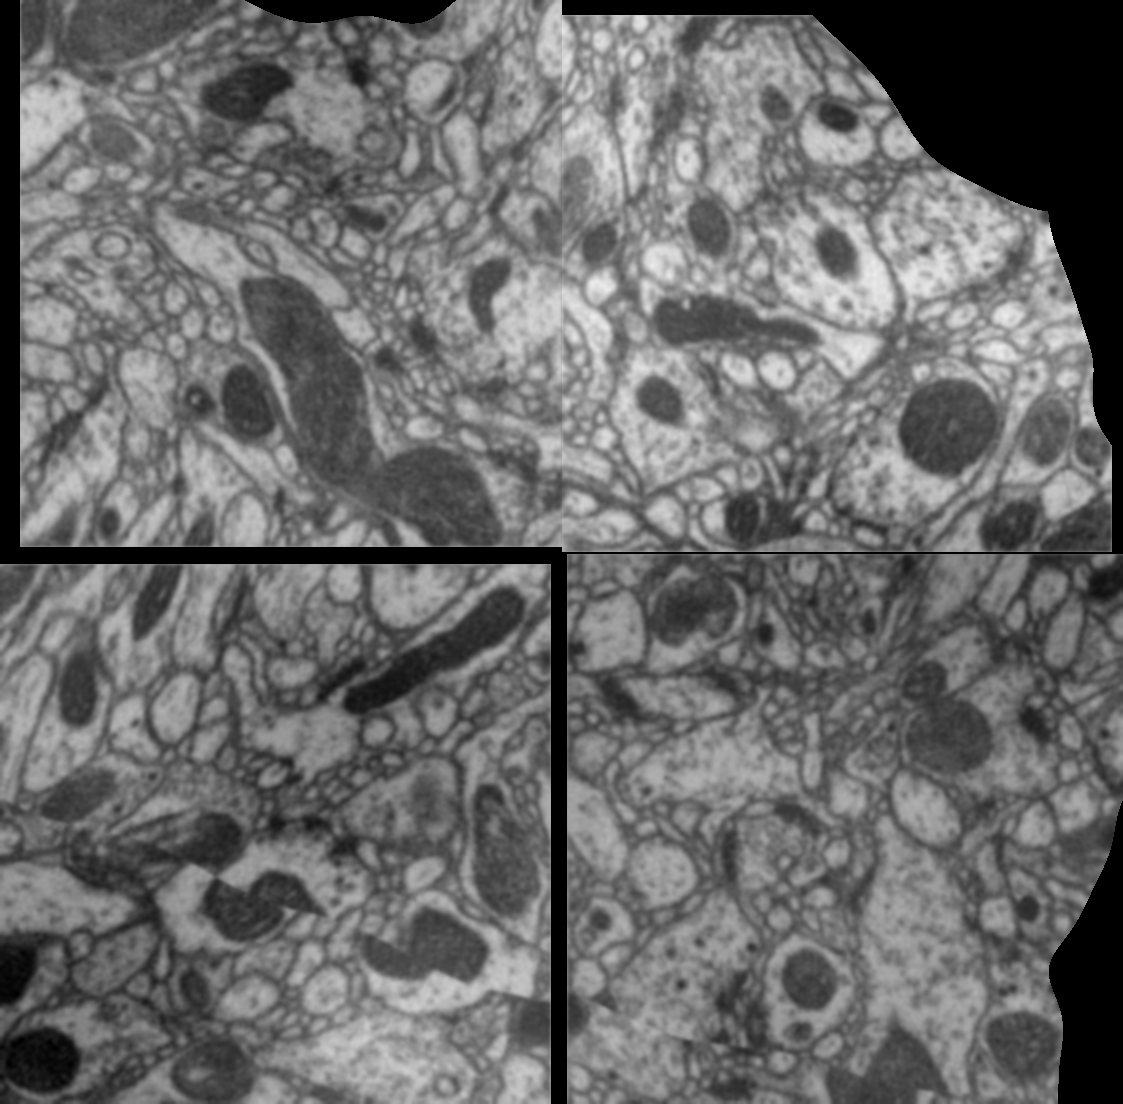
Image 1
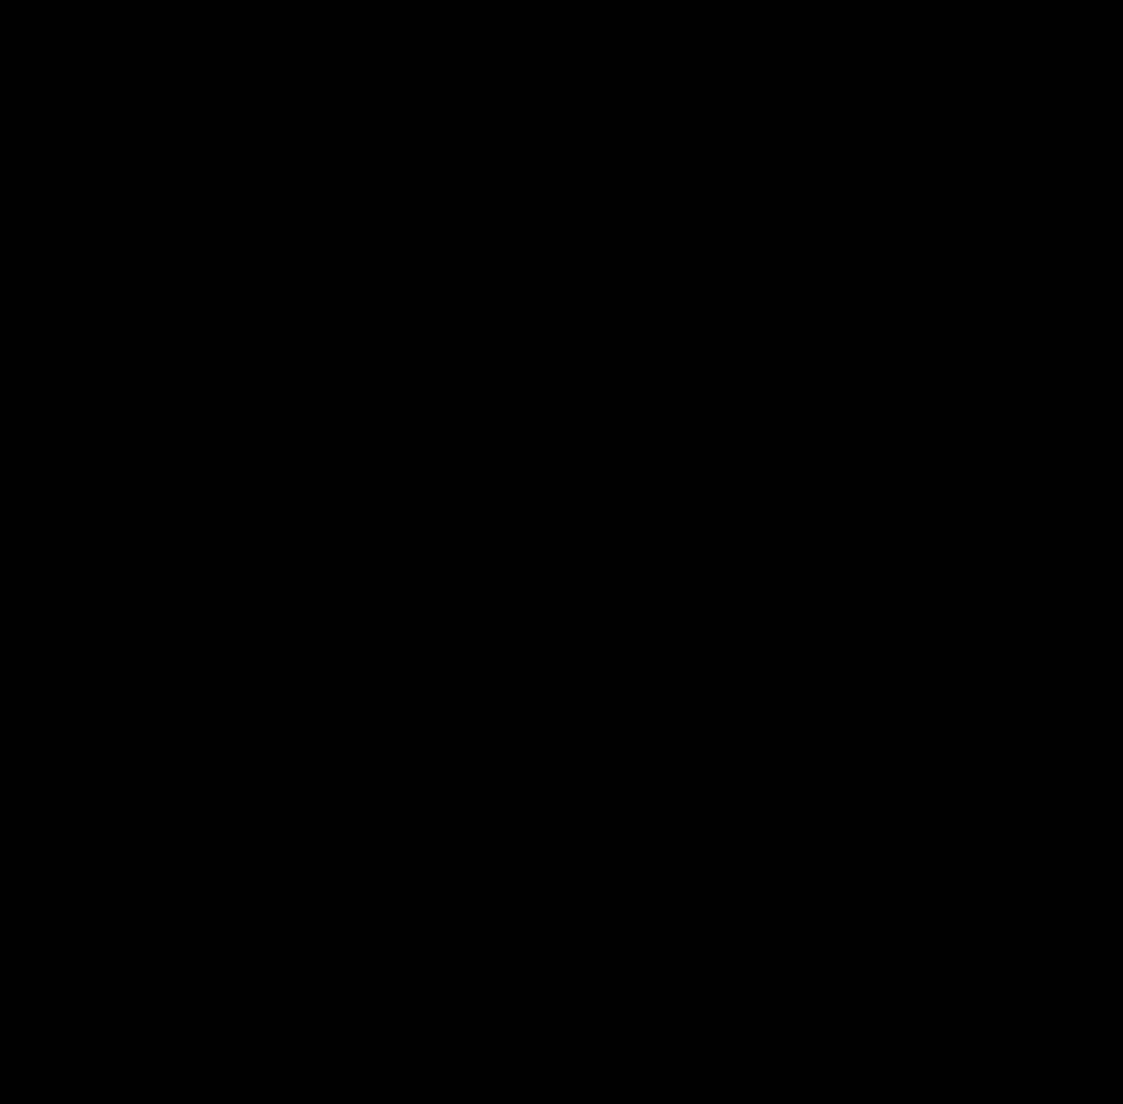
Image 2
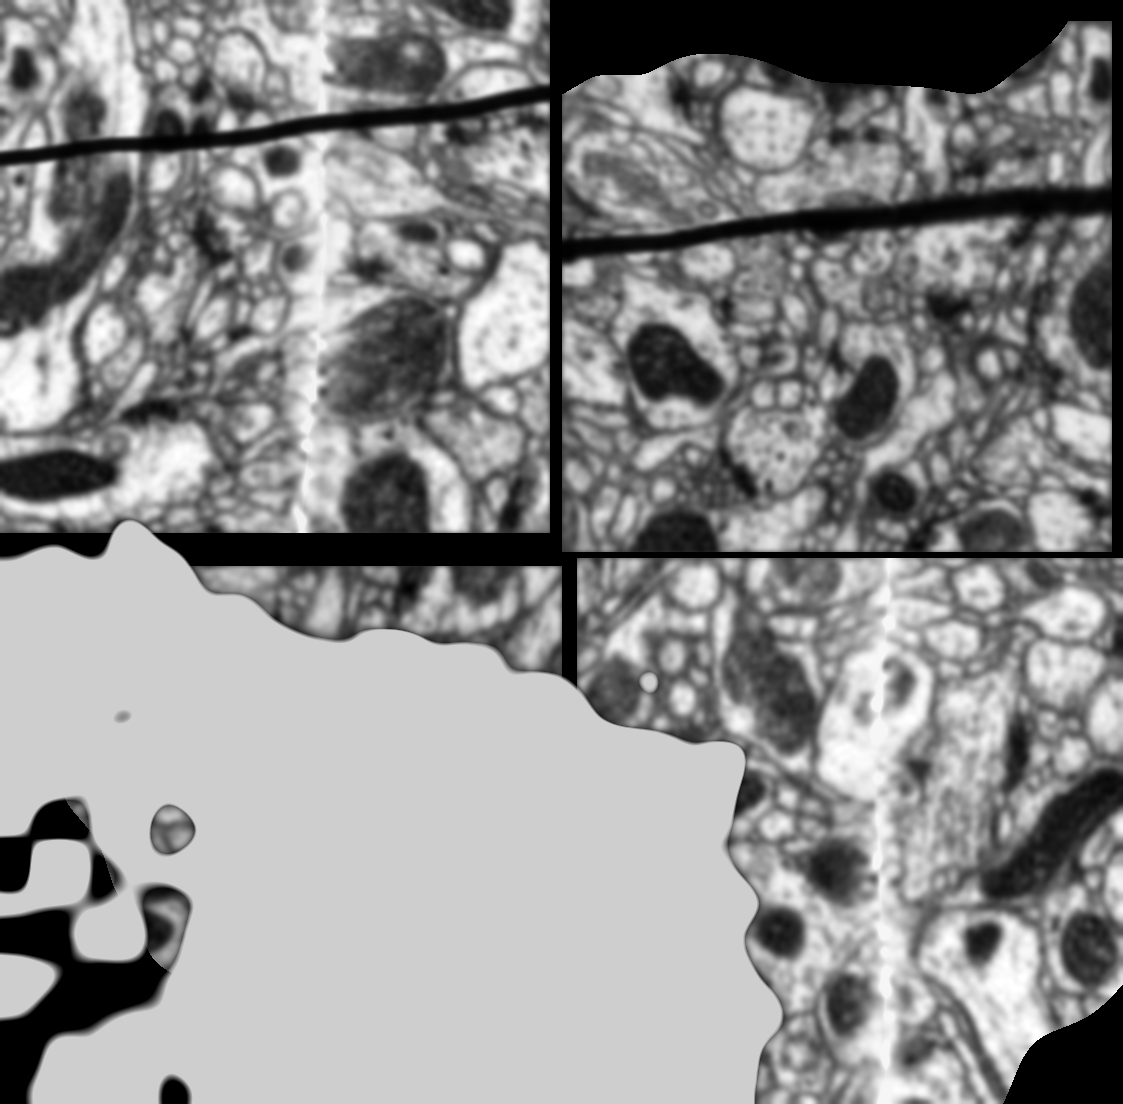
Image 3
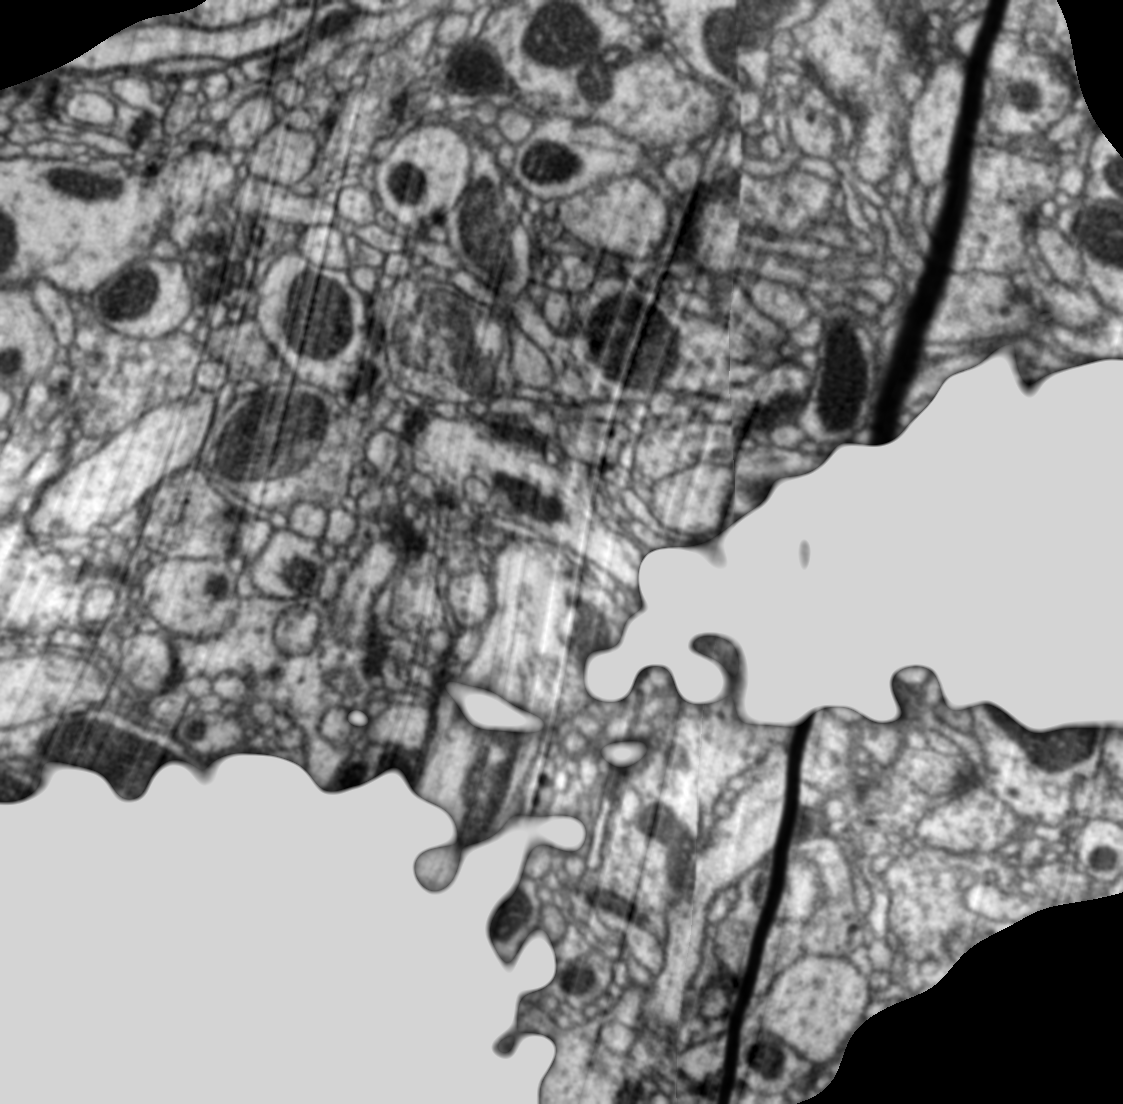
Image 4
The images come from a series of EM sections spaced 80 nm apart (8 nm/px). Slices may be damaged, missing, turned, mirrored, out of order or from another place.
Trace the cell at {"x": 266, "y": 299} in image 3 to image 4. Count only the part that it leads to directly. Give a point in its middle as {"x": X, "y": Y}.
{"x": 340, "y": 527}

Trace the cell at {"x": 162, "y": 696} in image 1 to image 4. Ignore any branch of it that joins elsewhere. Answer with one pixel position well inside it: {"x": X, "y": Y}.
{"x": 287, "y": 566}

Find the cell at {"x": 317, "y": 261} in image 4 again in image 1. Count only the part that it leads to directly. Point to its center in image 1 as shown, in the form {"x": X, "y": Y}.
{"x": 249, "y": 998}

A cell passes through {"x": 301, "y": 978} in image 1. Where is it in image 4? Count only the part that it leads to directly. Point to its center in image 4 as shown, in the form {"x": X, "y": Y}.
{"x": 371, "y": 234}

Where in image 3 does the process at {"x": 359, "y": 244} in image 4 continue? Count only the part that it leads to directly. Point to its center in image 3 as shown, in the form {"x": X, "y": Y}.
{"x": 931, "y": 581}

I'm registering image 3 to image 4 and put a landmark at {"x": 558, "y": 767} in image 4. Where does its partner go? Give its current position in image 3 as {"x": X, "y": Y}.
{"x": 3, "y": 204}

